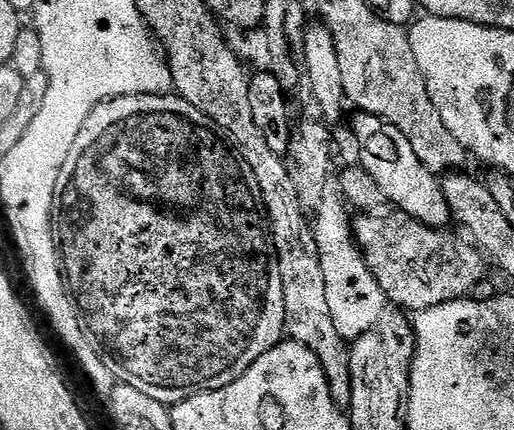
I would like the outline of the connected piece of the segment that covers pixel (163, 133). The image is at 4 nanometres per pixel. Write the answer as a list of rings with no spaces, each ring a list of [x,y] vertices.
[[[165,94],[162,96],[115,96],[112,100],[104,100],[96,106],[96,109],[82,122],[82,130],[76,132],[74,146],[65,154],[62,166],[58,170],[58,183],[54,185],[54,202],[52,203],[52,233],[56,243],[56,251],[60,254],[60,266],[64,273],[66,287],[69,296],[72,297],[72,308],[76,311],[78,322],[86,334],[92,349],[102,358],[102,363],[106,365],[106,370],[110,370],[113,381],[134,386],[134,390],[142,390],[142,394],[154,398],[158,402],[169,406],[175,406],[182,400],[190,396],[197,396],[200,392],[217,392],[226,386],[234,383],[247,368],[262,354],[266,354],[268,349],[281,343],[285,339],[286,329],[284,327],[284,303],[282,302],[282,278],[278,278],[278,266],[272,251],[270,237],[266,231],[266,217],[262,211],[260,194],[256,190],[256,179],[246,166],[246,162],[241,160],[239,152],[232,147],[223,132],[212,123],[210,117],[202,114],[190,102],[186,102],[181,96],[175,94]]]

